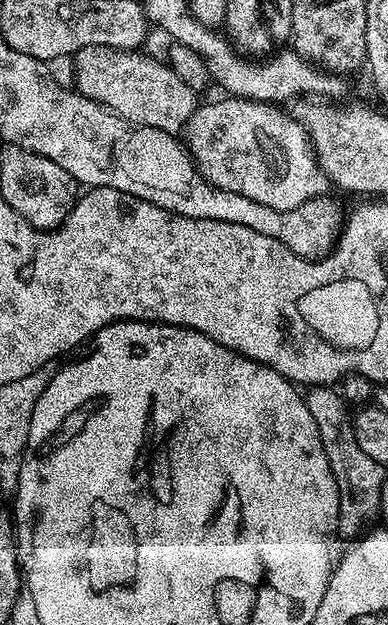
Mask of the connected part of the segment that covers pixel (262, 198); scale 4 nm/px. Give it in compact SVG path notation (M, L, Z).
M235 97L220 98L224 99L216 99L205 107L204 104L197 106L186 128L187 150L196 163L197 170L210 185L241 194L250 201L278 211L294 209L311 198L329 194L330 184L324 170L318 165L310 137L299 118L292 116L291 119L284 109L270 103Z

